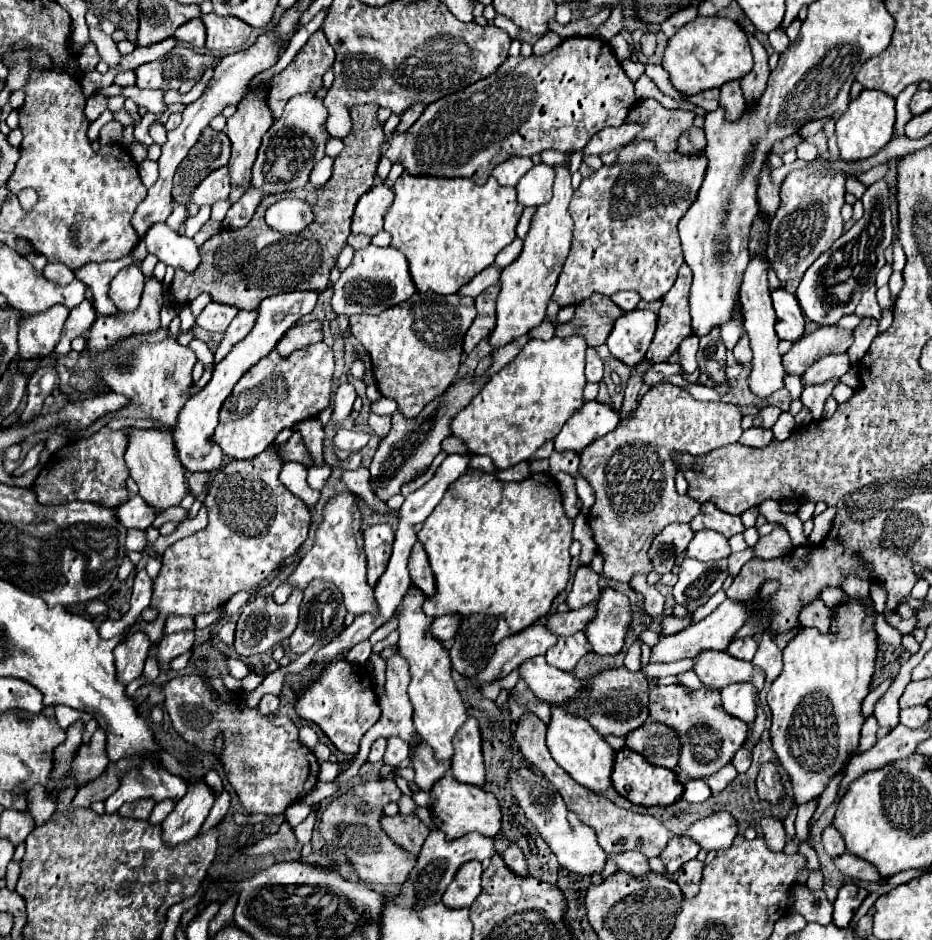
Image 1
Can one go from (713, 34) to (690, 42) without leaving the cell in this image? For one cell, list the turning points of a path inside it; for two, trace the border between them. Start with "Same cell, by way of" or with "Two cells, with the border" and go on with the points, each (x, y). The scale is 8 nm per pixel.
Same cell, by way of (699, 37)

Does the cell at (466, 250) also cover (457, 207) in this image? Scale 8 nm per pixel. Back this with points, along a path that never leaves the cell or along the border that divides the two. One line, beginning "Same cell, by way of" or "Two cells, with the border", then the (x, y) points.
Same cell, by way of (466, 229)

